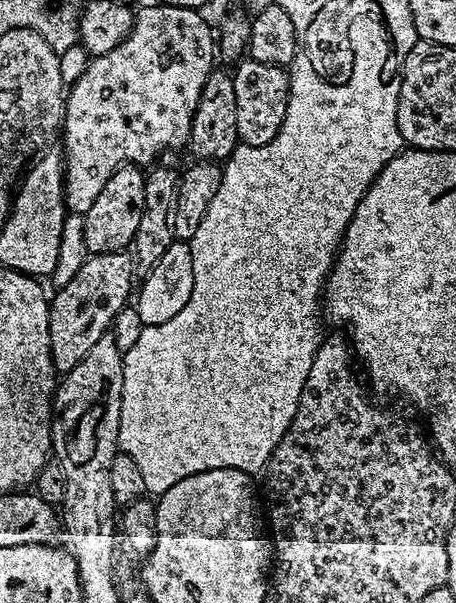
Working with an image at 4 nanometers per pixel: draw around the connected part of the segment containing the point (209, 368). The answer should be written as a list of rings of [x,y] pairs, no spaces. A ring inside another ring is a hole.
[[[317,67],[312,72],[313,84],[309,91],[294,90],[289,97],[287,117],[277,136],[262,147],[238,145],[223,163],[223,174],[219,193],[211,197],[199,229],[188,240],[193,270],[191,297],[181,305],[175,317],[165,319],[159,325],[143,326],[136,306],[127,305],[111,328],[123,358],[123,401],[121,402],[121,437],[119,447],[122,452],[139,465],[143,473],[143,485],[150,496],[160,497],[179,481],[200,471],[211,469],[235,469],[250,473],[260,472],[273,456],[283,433],[291,425],[299,409],[299,397],[303,397],[303,385],[307,385],[307,373],[315,361],[315,353],[323,342],[321,319],[323,315],[323,292],[333,270],[333,260],[345,238],[345,230],[367,189],[375,177],[399,154],[403,140],[397,124],[397,102],[401,77],[393,67]]]

